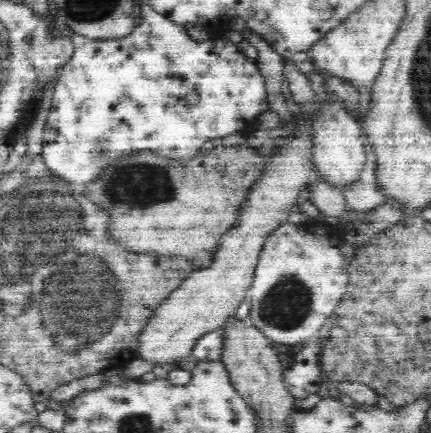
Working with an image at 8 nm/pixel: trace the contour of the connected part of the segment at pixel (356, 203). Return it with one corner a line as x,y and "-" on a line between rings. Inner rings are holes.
358,179
343,187
342,190
348,211
360,213
360,211
373,210
386,201
377,181
367,183

